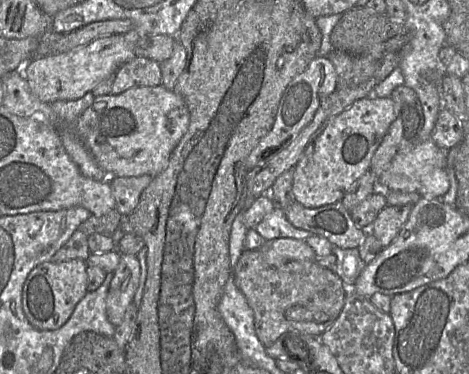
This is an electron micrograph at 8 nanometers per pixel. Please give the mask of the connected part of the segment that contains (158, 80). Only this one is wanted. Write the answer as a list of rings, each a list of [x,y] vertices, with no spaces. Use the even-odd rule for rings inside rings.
[[[134,57],[117,70],[110,94],[118,95],[134,87],[154,87],[162,84],[161,69],[158,62]]]

